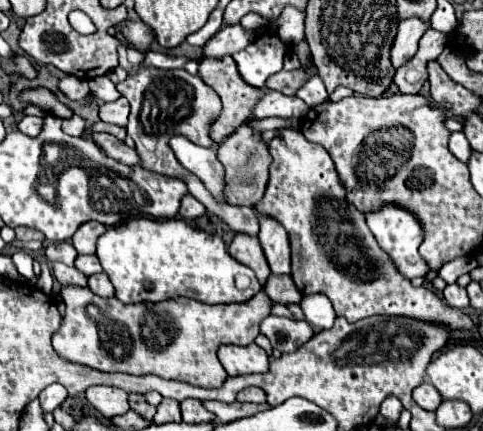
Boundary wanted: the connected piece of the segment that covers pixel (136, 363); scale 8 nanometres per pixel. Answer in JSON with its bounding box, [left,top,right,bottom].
[53,287,271,387]

